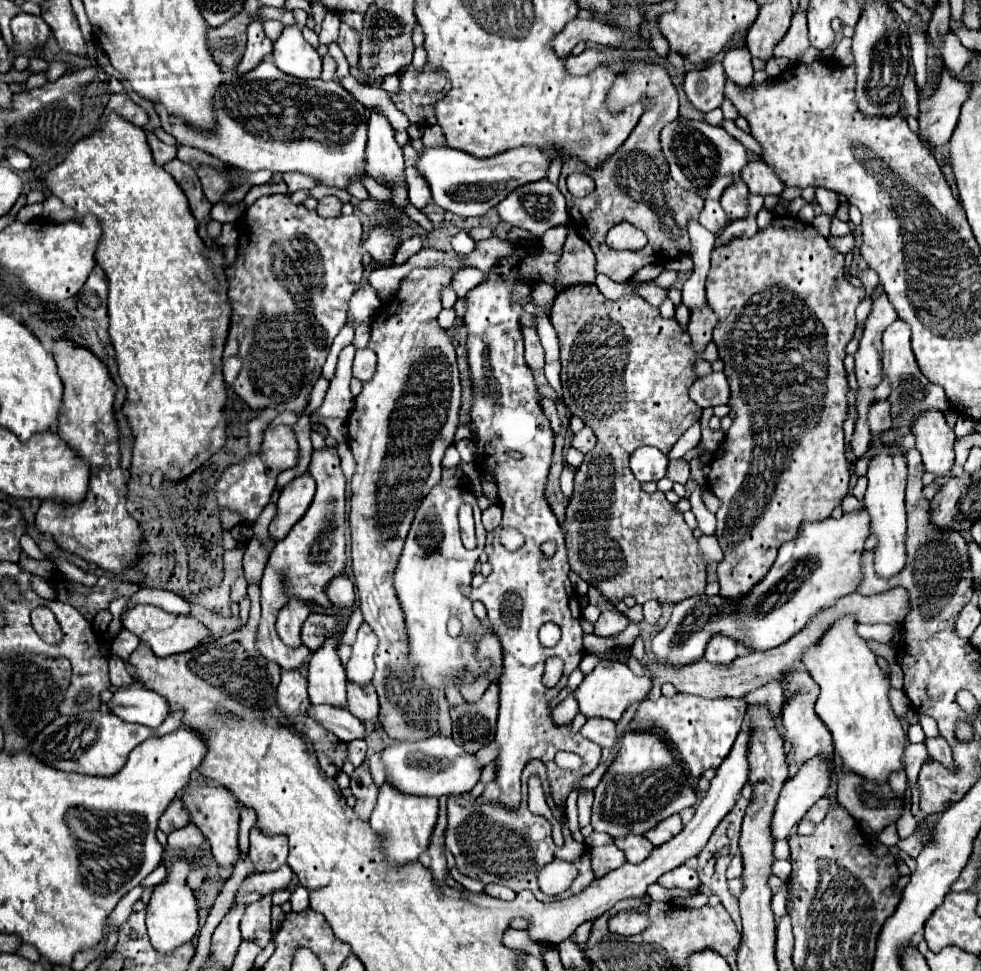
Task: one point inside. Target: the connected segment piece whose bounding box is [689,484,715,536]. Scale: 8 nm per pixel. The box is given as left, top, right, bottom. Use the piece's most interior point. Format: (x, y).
(706, 520)

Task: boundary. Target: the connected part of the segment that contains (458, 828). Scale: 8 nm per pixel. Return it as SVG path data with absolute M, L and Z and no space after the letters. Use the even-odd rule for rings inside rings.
M531 760L531 766L523 770L523 802L519 810L507 810L495 802L485 802L481 798L467 802L461 796L449 796L447 802L447 830L445 830L445 846L457 860L457 868L461 874L467 874L469 878L481 880L483 884L499 882L503 886L509 886L511 890L519 892L529 888L541 902L553 902L553 900L565 900L569 896L577 896L577 892L583 892L593 880L593 870L589 860L585 860L585 846L577 844L571 838L571 832L565 830L565 846L555 846L551 838L551 826L545 816L535 816L527 808L527 788L525 780L531 776L531 772L539 774L545 782L547 768L541 760ZM555 858L577 862L579 876L575 878L575 884L571 884L569 890L557 896L547 896L539 890L537 876L539 870L545 868Z

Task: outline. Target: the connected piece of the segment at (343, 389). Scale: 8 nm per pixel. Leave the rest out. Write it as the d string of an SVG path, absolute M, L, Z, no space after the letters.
M347 346L341 354L339 354L339 364L337 364L337 372L331 380L331 386L327 390L327 396L321 404L319 410L315 410L309 418L313 424L319 424L321 420L327 418L341 418L345 420L353 406L355 406L355 398L349 392L349 380L351 380L351 362L355 356L355 346Z

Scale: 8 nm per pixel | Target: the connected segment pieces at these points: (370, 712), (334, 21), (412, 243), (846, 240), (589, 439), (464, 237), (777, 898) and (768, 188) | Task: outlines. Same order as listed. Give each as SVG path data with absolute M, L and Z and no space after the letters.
M347 684L347 708L353 716L357 716L361 722L377 722L379 718L379 700L375 688L369 686L355 686Z
M327 12L325 20L323 20L323 26L321 26L321 32L319 32L319 42L321 44L335 42L337 36L339 36L339 24L341 24L341 16L333 14L333 12Z
M413 234L413 236L409 236L407 240L403 240L403 244L399 246L399 250L395 252L395 258L393 258L393 264L403 264L411 254L415 254L415 252L419 252L423 248L423 244L421 244L421 238L419 238L419 234Z
M852 233L843 237L833 237L830 235L828 240L841 254L847 254L855 248L855 238Z
M585 426L581 432L577 432L577 434L573 436L571 446L577 448L579 452L587 454L587 452L595 446L595 434L593 434L593 430L589 430L589 426Z
M465 230L460 231L451 241L453 249L459 255L465 255L466 252L472 252L475 248L475 241L470 238L468 232Z
M783 880L783 884L781 884L779 892L777 892L777 894L773 894L771 910L773 910L773 914L779 918L779 916L783 916L783 914L787 912L787 910L785 910L785 906L787 906L787 880Z
M753 160L745 170L741 172L743 182L749 186L751 194L761 194L761 196L781 196L785 184L777 178L773 168L769 168L763 160Z

